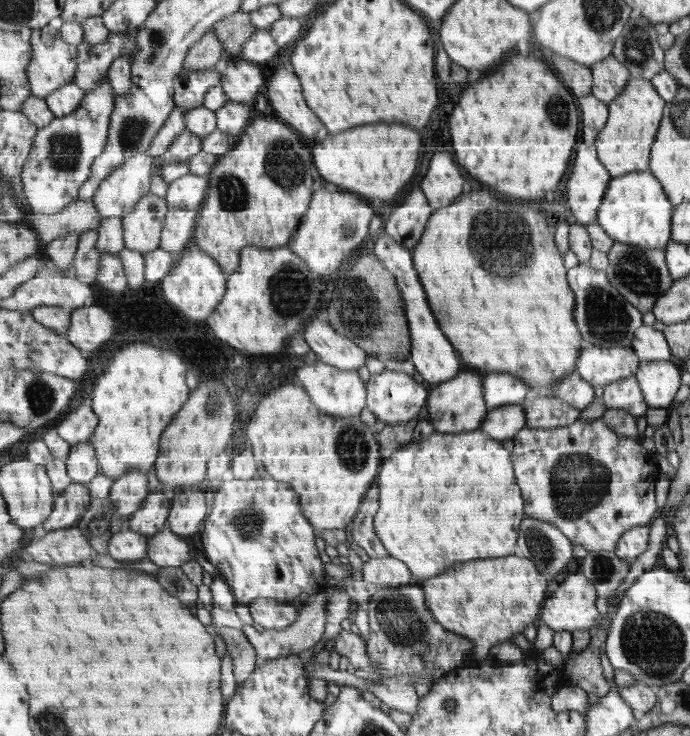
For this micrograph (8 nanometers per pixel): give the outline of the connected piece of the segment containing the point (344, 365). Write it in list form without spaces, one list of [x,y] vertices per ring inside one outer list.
[[[319,318],[311,320],[305,330],[305,338],[320,360],[341,370],[359,370],[366,366],[369,354],[354,340],[333,330],[329,322]]]

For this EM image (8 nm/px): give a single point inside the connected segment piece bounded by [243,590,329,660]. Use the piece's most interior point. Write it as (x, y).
(308, 631)

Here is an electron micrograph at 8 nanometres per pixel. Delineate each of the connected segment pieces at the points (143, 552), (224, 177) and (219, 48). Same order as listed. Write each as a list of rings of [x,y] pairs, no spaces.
[[[126,527],[114,534],[109,553],[115,560],[145,560],[148,557],[149,537]]]
[[[258,114],[245,129],[243,134],[238,136],[239,142],[236,148],[220,157],[215,168],[208,174],[209,190],[199,210],[195,228],[194,245],[215,258],[226,274],[237,272],[241,264],[242,251],[247,246],[261,246],[261,248],[288,246],[313,200],[315,178],[311,170],[316,168],[313,164],[314,154],[311,148],[305,148],[297,132],[276,115],[273,120],[267,118],[265,114]]]
[[[209,30],[205,37],[193,45],[187,54],[185,70],[212,70],[226,61],[223,42],[218,38],[215,30]]]

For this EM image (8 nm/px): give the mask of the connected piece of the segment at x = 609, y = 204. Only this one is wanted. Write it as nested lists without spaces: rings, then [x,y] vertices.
[[[649,170],[612,178],[599,210],[598,222],[616,242],[640,248],[666,249],[672,239],[674,203],[662,182]]]

